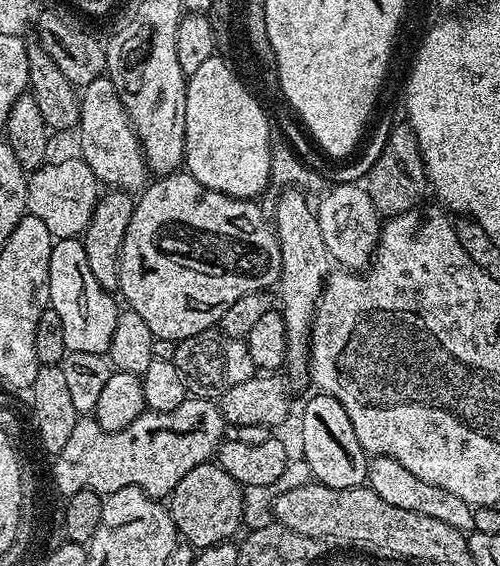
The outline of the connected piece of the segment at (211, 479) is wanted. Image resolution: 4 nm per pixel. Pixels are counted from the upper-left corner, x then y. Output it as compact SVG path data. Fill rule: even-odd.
M217 462L193 466L193 470L189 470L181 482L177 482L169 497L169 511L182 543L196 550L228 543L231 535L244 527L243 489L233 474L226 472Z

